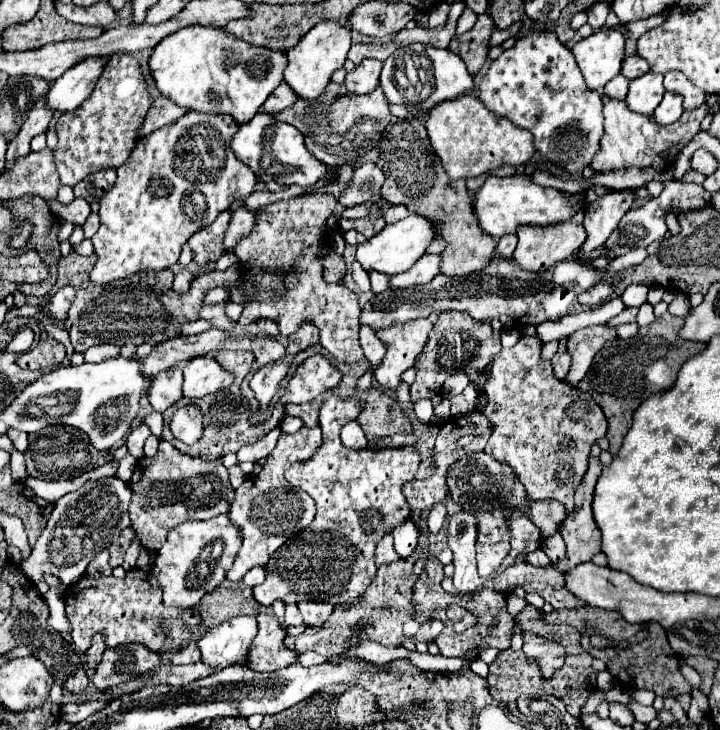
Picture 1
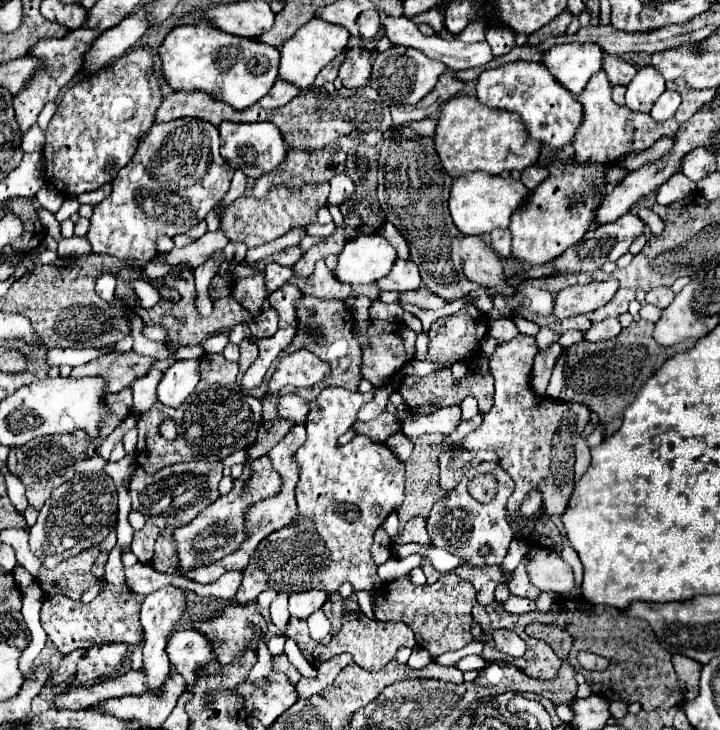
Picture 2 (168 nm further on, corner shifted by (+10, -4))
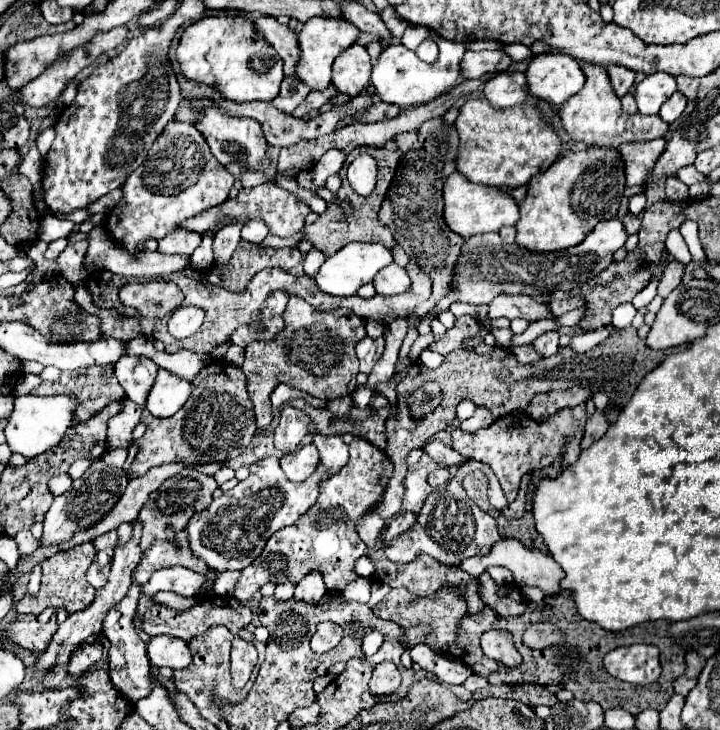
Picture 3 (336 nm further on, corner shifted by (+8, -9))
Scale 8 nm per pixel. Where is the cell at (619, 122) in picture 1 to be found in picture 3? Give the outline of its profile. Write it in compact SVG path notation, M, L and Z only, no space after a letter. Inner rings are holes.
M582 65L586 71L586 87L568 99L566 105L560 107L560 119L564 129L574 141L584 141L588 147L620 147L622 143L646 143L658 137L664 137L670 129L658 115L628 115L622 111L620 99L616 97L606 69L598 65Z

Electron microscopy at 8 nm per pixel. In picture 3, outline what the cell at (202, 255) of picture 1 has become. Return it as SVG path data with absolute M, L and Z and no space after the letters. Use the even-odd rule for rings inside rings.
M178 229L178 231L170 233L170 235L166 235L164 239L160 239L158 243L160 243L160 247L158 247L160 253L168 253L168 255L186 253L186 255L192 255L194 249L202 243L202 235L196 233L196 231Z

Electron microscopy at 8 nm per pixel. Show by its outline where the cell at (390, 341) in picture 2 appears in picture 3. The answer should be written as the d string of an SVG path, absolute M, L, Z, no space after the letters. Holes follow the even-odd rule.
M364 337L358 345L356 345L356 355L360 359L360 371L370 375L374 365L378 363L378 359L382 357L384 353L384 337L378 337L378 339L372 339L372 337Z

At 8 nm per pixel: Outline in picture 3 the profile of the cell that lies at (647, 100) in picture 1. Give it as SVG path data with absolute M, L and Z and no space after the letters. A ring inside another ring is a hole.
M654 73L648 75L644 81L636 85L636 103L638 113L642 115L654 115L662 107L662 103L676 91L676 81L672 75L666 73Z

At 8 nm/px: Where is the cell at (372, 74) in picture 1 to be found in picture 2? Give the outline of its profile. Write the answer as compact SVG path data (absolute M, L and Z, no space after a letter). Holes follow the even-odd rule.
M370 46L348 48L346 58L340 64L338 78L346 88L360 88L368 84L370 78Z

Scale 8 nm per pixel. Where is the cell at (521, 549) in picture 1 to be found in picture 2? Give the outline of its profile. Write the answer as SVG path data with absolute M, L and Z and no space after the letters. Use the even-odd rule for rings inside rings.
M486 464L486 472L492 472L498 478L498 494L490 504L480 504L476 502L468 490L466 490L466 482L468 478L464 478L454 490L446 492L436 506L432 506L430 516L428 516L428 524L426 530L432 538L434 546L440 546L460 558L464 558L468 564L480 566L480 564L500 564L506 556L508 544L512 542L514 534L506 522L506 500L514 490L514 482L508 478L508 474L498 466L498 464ZM488 546L490 554L480 554L480 548Z

